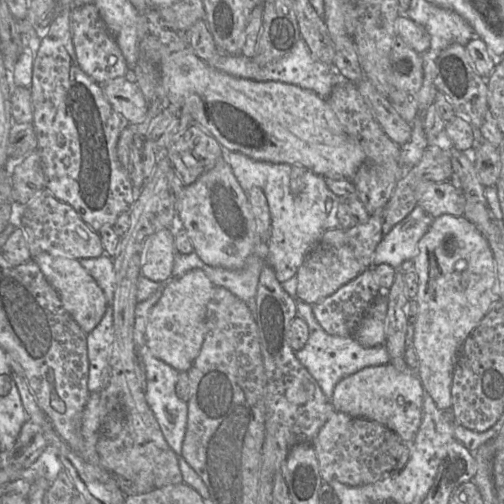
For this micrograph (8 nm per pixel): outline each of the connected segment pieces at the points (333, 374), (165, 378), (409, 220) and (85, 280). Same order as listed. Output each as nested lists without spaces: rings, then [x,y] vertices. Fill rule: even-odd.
[[[297,274],[282,282],[283,289],[295,301],[297,315],[302,317],[309,329],[309,337],[305,346],[295,351],[296,358],[307,369],[322,389],[326,399],[331,401],[335,386],[343,378],[352,375],[363,368],[390,363],[390,356],[385,345],[375,347],[362,346],[353,336],[341,337],[328,334],[316,320],[311,304],[302,301],[297,295]]]
[[[137,311],[133,333],[135,349],[145,372],[145,399],[159,424],[166,442],[177,456],[183,482],[194,488],[204,501],[208,501],[209,493],[205,484],[182,455],[182,444],[187,427],[188,405],[187,402],[179,399],[175,393],[175,385],[178,380],[179,371],[154,357],[146,343],[145,333],[149,314],[150,311],[142,311],[142,315],[140,315],[140,311]]]
[[[417,205],[381,240],[373,254],[372,265],[388,264],[398,268],[403,262],[414,260],[419,253],[419,241],[429,230],[433,220],[430,214]]]
[[[42,252],[32,259],[57,291],[64,308],[71,317],[86,334],[91,332],[101,321],[107,307],[105,295],[93,277],[74,258]]]

